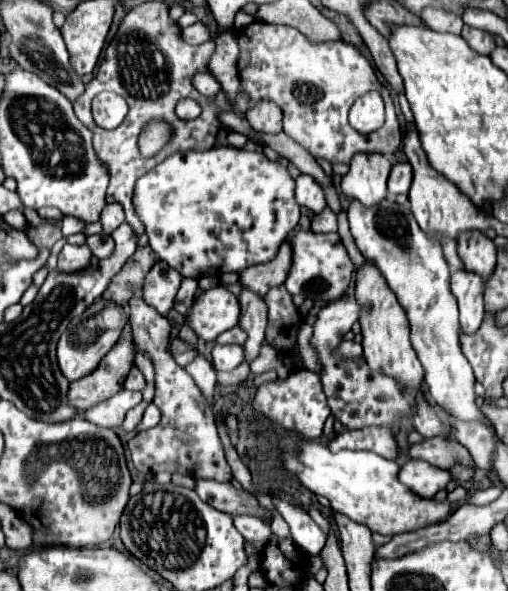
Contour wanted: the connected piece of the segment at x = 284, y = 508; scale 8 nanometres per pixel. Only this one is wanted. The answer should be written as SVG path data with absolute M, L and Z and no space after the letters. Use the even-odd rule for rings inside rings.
M271 496L273 500L273 506L277 508L277 512L285 518L285 522L289 524L291 528L291 536L295 540L295 544L307 554L307 556L315 556L323 550L325 546L325 540L327 536L321 532L321 528L311 520L311 516L293 506L293 504L287 504L283 498L277 498L277 496Z

